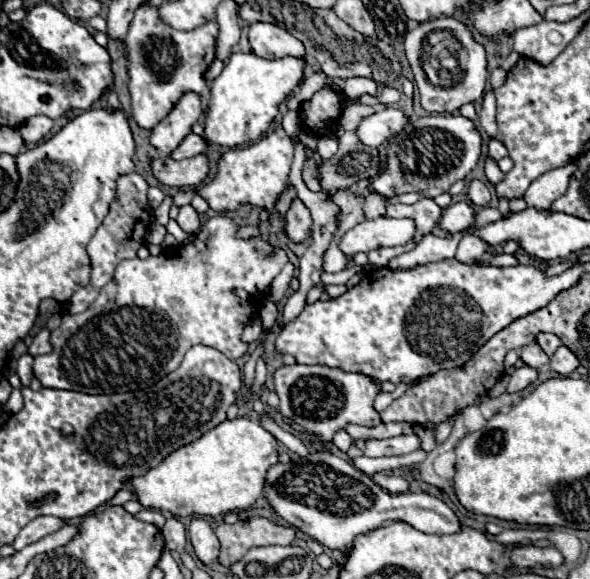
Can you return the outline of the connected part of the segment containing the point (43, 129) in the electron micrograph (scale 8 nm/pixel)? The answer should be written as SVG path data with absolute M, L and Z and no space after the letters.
M34 116L20 126L20 134L26 140L26 144L36 144L50 132L50 128L52 128L52 118Z

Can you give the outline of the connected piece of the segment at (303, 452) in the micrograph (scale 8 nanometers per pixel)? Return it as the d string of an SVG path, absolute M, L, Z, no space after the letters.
M266 418L266 420L262 422L262 426L264 426L268 432L272 432L272 434L274 434L274 436L276 436L288 450L292 450L292 452L298 454L300 458L306 458L306 456L310 454L310 448L306 448L304 442L302 442L300 438L296 438L296 436L290 434L290 432L284 432L276 422L272 422L272 420Z

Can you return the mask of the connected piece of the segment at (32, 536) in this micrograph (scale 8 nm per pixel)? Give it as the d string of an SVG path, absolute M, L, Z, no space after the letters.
M38 516L36 520L32 520L30 524L26 524L20 530L20 534L16 536L12 546L14 546L14 550L22 550L24 546L28 546L28 544L32 544L32 542L36 542L36 540L40 540L40 538L44 538L44 536L56 532L56 530L60 530L62 526L64 526L64 522L60 518Z

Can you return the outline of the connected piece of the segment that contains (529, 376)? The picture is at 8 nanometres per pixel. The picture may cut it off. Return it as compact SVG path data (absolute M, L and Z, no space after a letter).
M520 366L516 370L510 372L510 384L508 384L508 392L520 392L524 390L528 384L532 384L538 378L538 370L530 368L530 366Z

